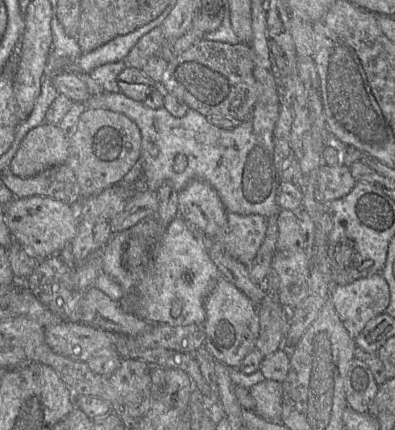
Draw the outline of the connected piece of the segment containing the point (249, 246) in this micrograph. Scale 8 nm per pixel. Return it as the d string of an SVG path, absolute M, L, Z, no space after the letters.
M228 212L227 219L228 230L220 243L228 254L247 265L253 260L264 240L266 218L258 214Z

